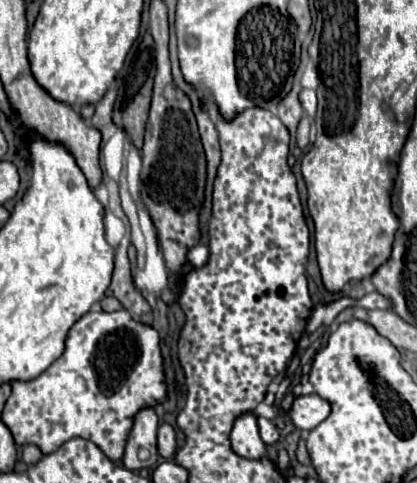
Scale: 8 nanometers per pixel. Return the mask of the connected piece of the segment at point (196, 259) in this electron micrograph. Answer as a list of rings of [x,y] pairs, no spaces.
[[[194,245],[192,249],[188,249],[186,253],[188,263],[192,263],[194,267],[202,267],[208,261],[208,247],[206,245]]]

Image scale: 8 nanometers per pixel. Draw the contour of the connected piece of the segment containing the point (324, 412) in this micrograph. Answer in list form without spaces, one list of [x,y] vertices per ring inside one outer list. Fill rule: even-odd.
[[[310,395],[310,397],[298,397],[292,403],[292,411],[290,411],[290,419],[298,429],[310,431],[316,425],[320,425],[326,417],[330,415],[330,403],[324,401],[318,395]]]

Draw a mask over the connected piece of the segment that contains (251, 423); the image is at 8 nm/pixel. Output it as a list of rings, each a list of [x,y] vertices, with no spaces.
[[[244,413],[236,417],[230,433],[231,447],[242,457],[260,459],[266,453],[266,445],[258,433],[258,415]]]

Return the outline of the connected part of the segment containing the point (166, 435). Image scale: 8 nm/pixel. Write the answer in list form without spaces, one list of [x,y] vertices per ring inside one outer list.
[[[162,423],[158,427],[158,453],[164,459],[172,459],[176,453],[176,433],[168,423]]]

